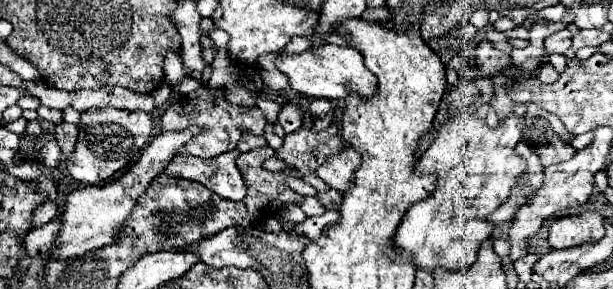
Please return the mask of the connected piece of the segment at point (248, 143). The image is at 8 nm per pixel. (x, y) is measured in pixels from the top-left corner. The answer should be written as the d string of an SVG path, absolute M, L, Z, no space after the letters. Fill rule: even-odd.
M244 130L240 142L238 142L238 148L240 152L250 152L250 150L256 150L256 148L262 148L266 146L266 140L264 136L256 136L256 134L248 134L248 130Z

